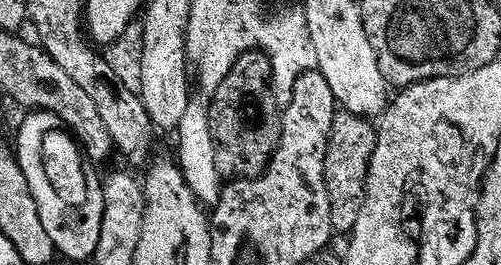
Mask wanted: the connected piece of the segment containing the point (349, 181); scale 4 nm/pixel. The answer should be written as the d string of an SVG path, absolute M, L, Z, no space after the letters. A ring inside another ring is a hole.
M339 110L334 116L332 129L334 131L330 135L330 144L326 150L326 192L332 209L332 225L339 232L346 233L354 226L350 199L360 201L366 192L368 165L372 161L372 153L376 153L378 132L371 120L343 110Z

